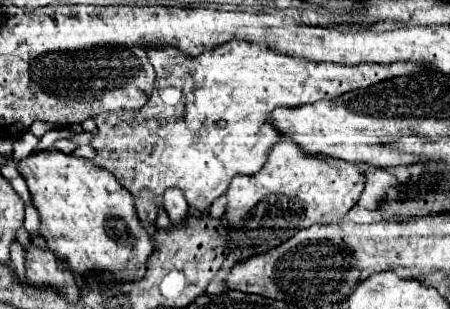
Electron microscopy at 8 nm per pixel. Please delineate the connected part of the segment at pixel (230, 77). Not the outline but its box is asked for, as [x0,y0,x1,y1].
[91,41,425,223]

